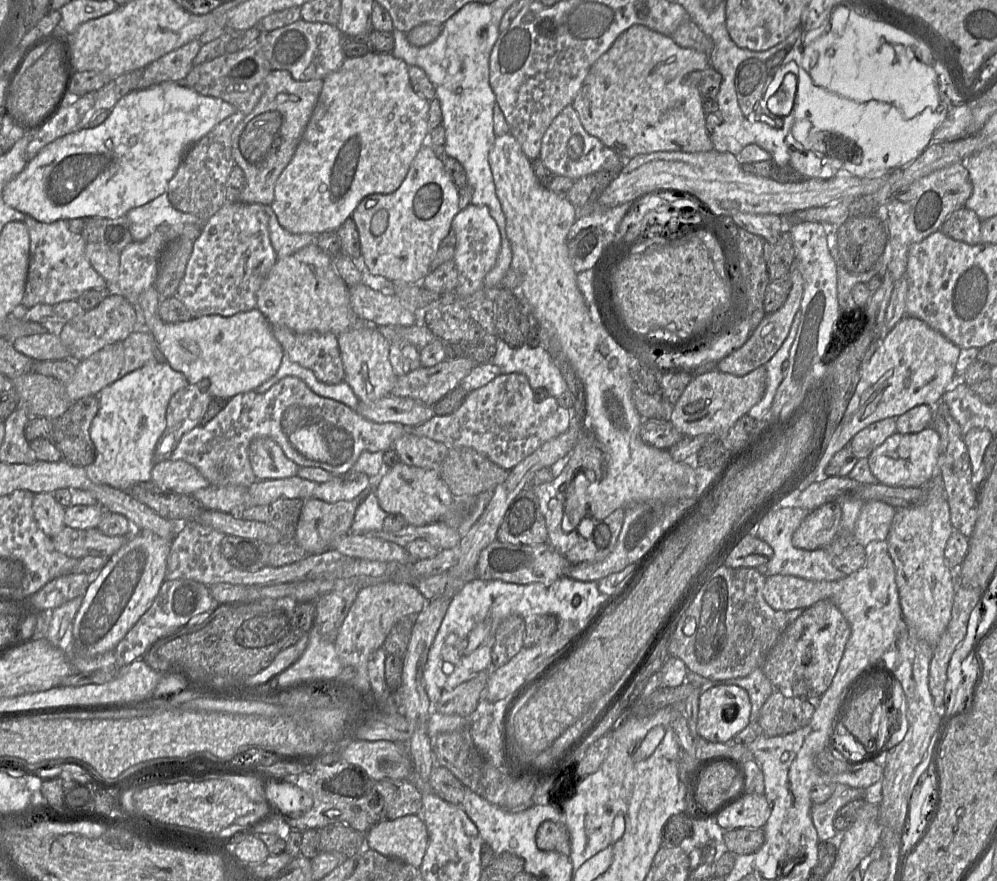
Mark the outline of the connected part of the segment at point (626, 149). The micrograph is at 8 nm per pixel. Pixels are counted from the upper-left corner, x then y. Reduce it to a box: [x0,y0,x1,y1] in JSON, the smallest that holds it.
[572,25,714,160]

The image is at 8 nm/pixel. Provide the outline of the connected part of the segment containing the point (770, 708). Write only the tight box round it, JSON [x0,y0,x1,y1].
[757,689,816,736]

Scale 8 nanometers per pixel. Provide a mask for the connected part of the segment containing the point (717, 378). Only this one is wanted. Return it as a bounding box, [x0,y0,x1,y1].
[669,365,765,436]

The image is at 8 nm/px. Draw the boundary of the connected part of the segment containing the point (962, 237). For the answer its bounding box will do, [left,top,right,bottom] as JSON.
[940,207,981,245]

